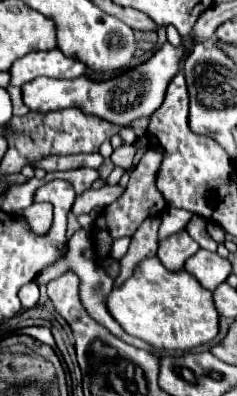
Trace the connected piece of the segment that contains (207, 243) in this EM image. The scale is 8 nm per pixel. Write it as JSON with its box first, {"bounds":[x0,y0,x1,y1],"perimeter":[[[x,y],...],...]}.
{"bounds":[186,215,218,251],"perimeter":[[[194,215],[186,227],[188,235],[202,247],[202,249],[208,249],[208,251],[216,251],[218,249],[218,243],[208,235],[206,231],[206,221],[200,219],[200,215]]]}

